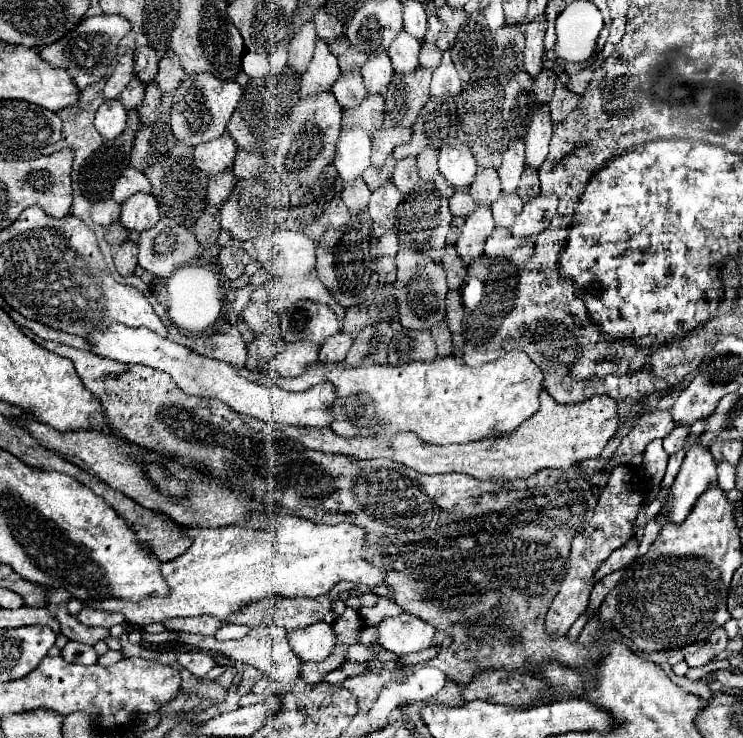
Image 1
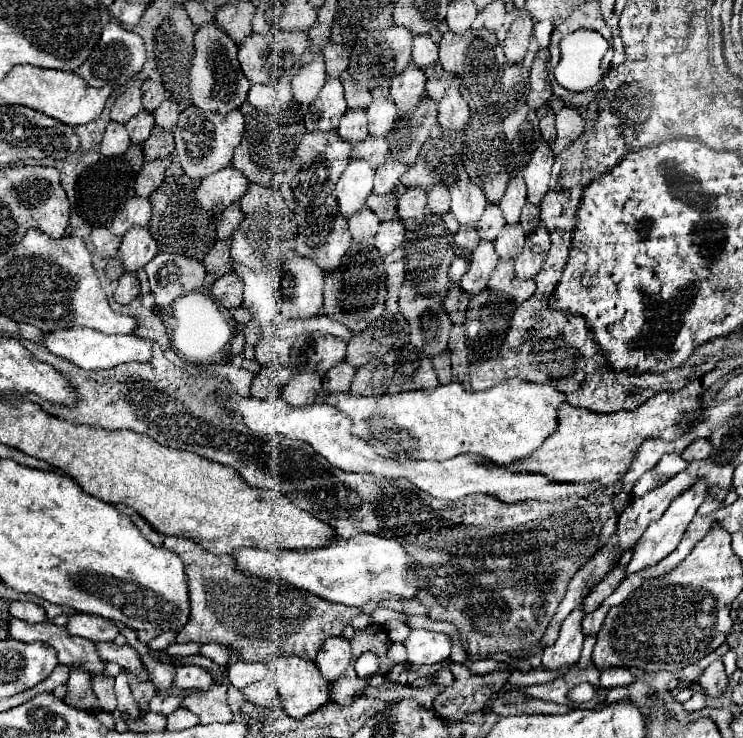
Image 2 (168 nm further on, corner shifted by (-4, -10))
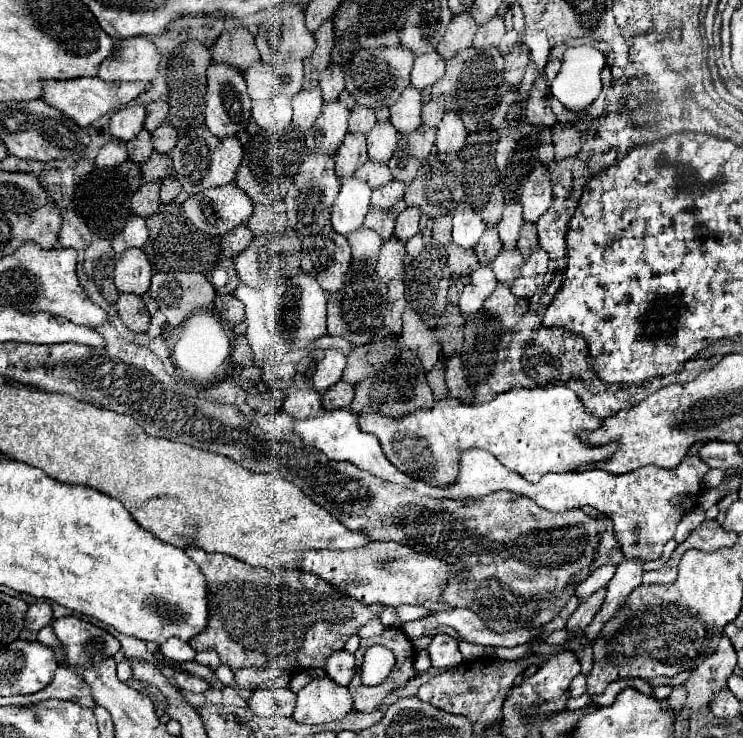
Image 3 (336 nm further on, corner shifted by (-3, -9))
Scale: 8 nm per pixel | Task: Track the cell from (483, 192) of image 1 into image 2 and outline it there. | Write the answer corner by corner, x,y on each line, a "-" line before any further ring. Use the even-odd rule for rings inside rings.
488,205
480,223
478,223
478,231
480,231
480,241
496,241
500,229
506,225
502,211
498,205

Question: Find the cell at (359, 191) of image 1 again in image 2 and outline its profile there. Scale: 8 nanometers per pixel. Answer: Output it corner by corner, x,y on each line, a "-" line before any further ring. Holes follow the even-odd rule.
362,209
360,213
356,213
354,217
348,219
350,225
350,233
354,237
354,241
370,241
374,239
374,235
378,233
378,217
370,211
370,209

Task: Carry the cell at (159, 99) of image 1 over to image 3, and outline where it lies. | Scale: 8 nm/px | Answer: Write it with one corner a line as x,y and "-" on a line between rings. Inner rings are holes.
153,152
147,162
141,166
141,174
145,182
163,182
167,176
173,174
173,160
171,154
163,152

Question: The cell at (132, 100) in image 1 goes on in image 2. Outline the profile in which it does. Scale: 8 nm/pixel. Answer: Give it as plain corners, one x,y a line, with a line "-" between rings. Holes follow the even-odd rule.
140,111
136,117
132,117
126,123
126,129
130,133
130,141
134,145
142,145
150,137
152,127
154,127
154,115
148,111

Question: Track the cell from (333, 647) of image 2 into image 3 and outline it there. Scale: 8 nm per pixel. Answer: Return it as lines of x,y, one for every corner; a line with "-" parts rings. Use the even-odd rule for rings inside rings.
337,650
327,658
325,672
329,678
333,678
337,684
347,686
355,674
355,656
347,650

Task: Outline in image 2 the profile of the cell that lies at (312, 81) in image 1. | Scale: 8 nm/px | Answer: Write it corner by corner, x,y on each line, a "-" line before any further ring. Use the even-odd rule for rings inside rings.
328,77
318,99
304,109
306,131
336,131
340,117
346,113
346,109
348,107
346,107
342,83
338,79

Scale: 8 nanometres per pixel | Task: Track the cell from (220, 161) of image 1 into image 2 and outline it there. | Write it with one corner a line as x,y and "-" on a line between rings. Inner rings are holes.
226,167
202,179
196,191
196,201
204,211
222,213
232,203
238,203
246,191
248,191
248,179
234,167

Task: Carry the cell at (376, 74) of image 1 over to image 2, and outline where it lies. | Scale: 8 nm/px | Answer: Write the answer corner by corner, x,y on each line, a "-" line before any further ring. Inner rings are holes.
376,97
368,107
368,129
374,137
384,137
392,131
394,121
398,119
398,109
390,97

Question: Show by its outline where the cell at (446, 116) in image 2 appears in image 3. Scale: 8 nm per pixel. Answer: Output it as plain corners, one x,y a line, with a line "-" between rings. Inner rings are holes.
447,110
441,124
437,126
437,152
439,154
457,154
467,144
467,128
463,120

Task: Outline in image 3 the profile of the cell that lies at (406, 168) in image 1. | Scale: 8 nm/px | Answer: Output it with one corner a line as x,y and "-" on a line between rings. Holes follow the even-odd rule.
405,206
399,212
399,216
397,216
395,236
401,238
403,242
407,242
409,238
413,238
419,232
419,218
421,218
419,206

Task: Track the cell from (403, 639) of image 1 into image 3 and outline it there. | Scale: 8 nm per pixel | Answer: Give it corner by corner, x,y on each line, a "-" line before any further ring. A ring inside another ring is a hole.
435,634
431,638
431,644
427,646
427,652
435,668
451,668
463,660
457,648
457,640
449,634

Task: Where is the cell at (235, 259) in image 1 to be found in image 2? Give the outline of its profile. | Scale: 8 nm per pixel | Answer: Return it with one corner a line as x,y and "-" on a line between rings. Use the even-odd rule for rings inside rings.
230,271
226,273
224,277
216,279
210,287
210,297
226,307
226,309
234,309
234,307
240,307
242,305
242,283
240,283
240,277

